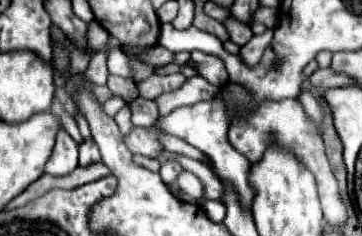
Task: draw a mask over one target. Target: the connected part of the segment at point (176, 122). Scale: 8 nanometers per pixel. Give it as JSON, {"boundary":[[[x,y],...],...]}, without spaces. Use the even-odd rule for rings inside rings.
{"boundary":[[[218,93],[212,101],[204,101],[204,103],[196,103],[190,107],[178,107],[174,109],[170,115],[160,117],[160,125],[166,133],[176,135],[180,139],[184,139],[186,143],[190,143],[192,147],[204,151],[212,163],[214,163],[214,171],[232,185],[232,189],[236,189],[236,195],[240,197],[240,205],[248,211],[252,209],[252,201],[256,197],[256,191],[252,189],[248,177],[250,177],[250,169],[252,163],[238,153],[236,149],[232,149],[232,145],[226,139],[226,131],[228,131],[228,115],[226,115],[226,105],[222,99],[222,93]]]}

